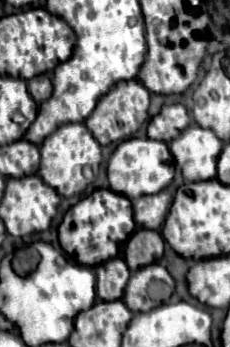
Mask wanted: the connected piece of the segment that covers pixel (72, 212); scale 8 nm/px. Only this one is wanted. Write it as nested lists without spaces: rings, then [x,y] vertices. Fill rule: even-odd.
[[[96,189],[64,213],[64,219],[58,225],[58,243],[74,263],[96,267],[102,261],[118,257],[134,229],[130,199],[110,189]]]

